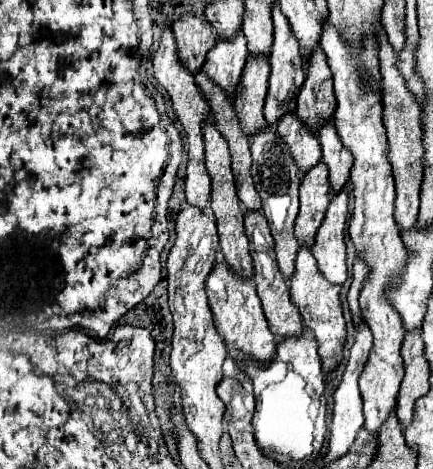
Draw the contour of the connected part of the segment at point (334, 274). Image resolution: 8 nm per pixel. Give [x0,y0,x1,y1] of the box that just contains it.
[312,191,348,285]

